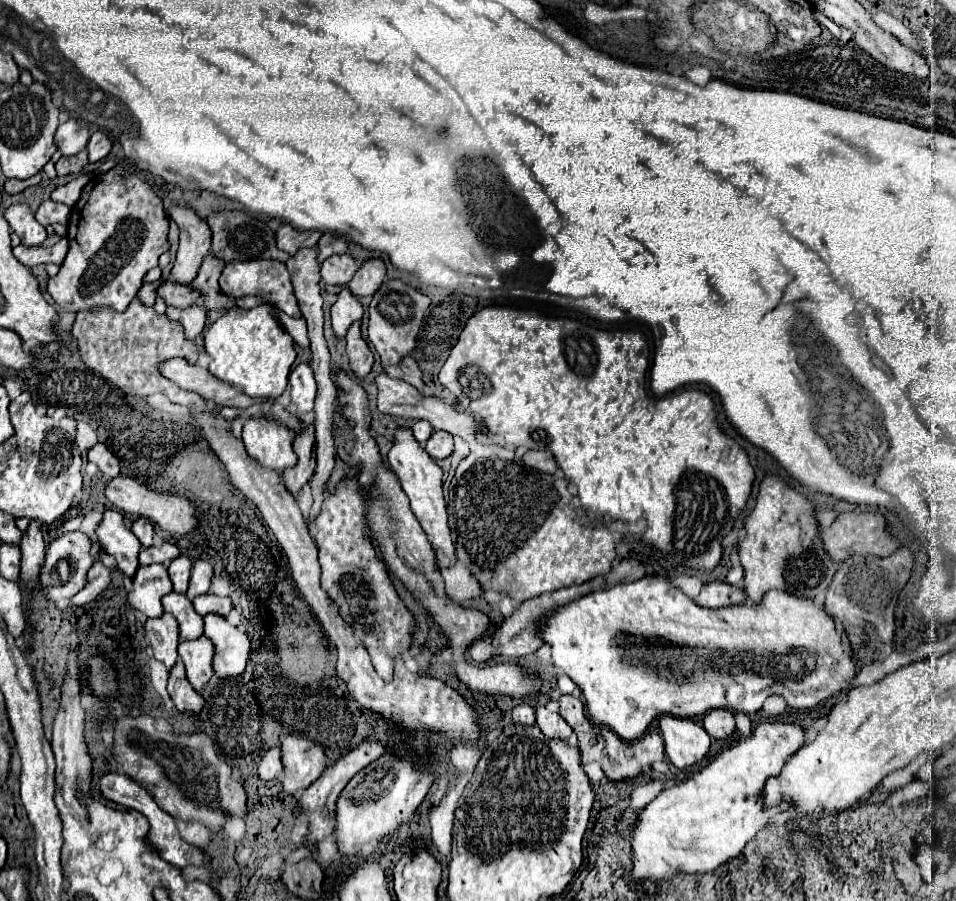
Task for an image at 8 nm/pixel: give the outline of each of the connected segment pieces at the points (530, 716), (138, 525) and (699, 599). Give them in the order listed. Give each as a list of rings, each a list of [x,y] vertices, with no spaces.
[[[517,705],[513,709],[513,721],[523,725],[535,725],[535,709],[531,705]]]
[[[137,519],[131,527],[131,531],[135,533],[135,537],[141,541],[143,547],[151,547],[153,545],[153,523],[149,519]]]
[[[713,581],[703,585],[701,593],[695,597],[695,603],[701,607],[727,607],[727,605],[739,605],[745,601],[745,593],[741,587]]]

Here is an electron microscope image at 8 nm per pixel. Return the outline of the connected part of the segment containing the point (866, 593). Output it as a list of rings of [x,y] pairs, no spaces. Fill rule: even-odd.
[[[907,547],[897,549],[889,557],[877,555],[853,555],[849,557],[841,569],[835,573],[833,583],[827,591],[825,609],[833,619],[839,619],[855,657],[859,659],[859,667],[869,665],[873,661],[885,659],[893,651],[893,631],[895,631],[895,603],[897,593],[905,587],[911,569],[913,569],[913,551]],[[895,583],[895,591],[893,591]]]

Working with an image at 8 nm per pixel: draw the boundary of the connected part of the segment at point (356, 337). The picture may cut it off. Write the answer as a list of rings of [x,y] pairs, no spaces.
[[[355,321],[345,337],[347,337],[347,355],[351,369],[359,379],[365,379],[373,365],[373,353],[365,343],[365,339],[361,337],[361,321]]]

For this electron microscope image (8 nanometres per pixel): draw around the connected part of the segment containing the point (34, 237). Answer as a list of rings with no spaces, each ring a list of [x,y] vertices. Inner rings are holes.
[[[17,203],[17,205],[11,205],[7,211],[5,211],[5,219],[9,221],[11,229],[21,237],[23,245],[41,245],[47,237],[45,233],[45,227],[37,223],[35,215],[31,213],[29,205],[25,203]]]

